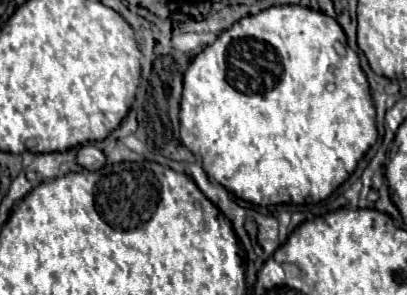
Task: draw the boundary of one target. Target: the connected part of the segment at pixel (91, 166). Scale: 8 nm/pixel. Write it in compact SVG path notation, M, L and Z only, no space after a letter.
M90 144L80 146L80 150L76 154L76 160L86 170L100 170L100 166L106 164L106 158L104 158L102 150L98 150L96 146L90 146Z

